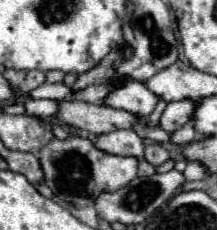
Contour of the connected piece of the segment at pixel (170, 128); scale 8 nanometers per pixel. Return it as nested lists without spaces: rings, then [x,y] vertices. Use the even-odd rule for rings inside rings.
[[[179,100],[179,102],[169,102],[167,108],[161,114],[159,126],[165,132],[175,132],[177,128],[185,126],[187,122],[191,122],[195,110],[195,102],[193,100]]]

